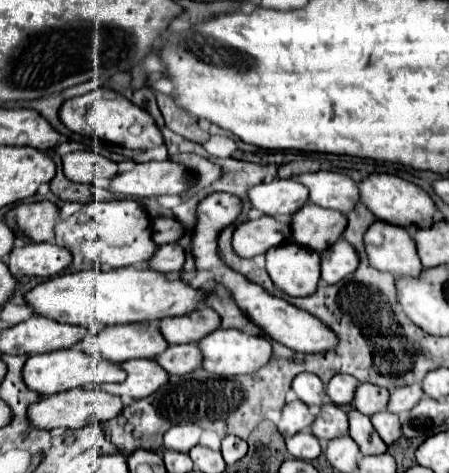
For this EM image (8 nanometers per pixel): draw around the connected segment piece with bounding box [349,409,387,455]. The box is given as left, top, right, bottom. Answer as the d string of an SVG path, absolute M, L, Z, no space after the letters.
M357 409L349 413L349 435L359 445L363 455L381 455L387 453L387 445L379 437L379 433L371 427L371 421L367 415L361 415Z

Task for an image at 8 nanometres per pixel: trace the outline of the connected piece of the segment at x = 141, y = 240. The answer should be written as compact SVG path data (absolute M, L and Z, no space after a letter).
M133 199L123 201L91 201L81 207L75 215L61 221L55 227L57 245L69 247L73 255L81 255L89 263L109 265L109 267L131 267L147 265L155 251L157 243L151 239L151 219L149 213Z

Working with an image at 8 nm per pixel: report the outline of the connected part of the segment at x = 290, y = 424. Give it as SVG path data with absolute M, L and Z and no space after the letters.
M293 401L283 407L281 421L277 427L283 437L291 437L303 429L309 429L313 425L313 419L315 417L309 413L309 407L303 401Z

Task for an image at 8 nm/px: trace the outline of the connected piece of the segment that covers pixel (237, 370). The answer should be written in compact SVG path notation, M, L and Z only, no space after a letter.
M217 329L217 331L209 333L205 339L201 339L199 347L201 347L203 359L205 359L203 369L223 375L223 377L255 373L271 359L271 341L267 337L249 335L239 329Z

